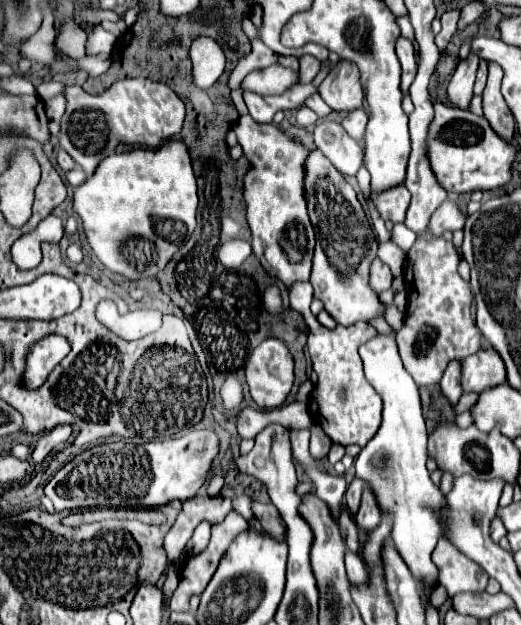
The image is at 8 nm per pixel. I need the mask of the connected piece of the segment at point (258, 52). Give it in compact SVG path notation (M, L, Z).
M253 41L251 45L253 45L251 53L241 57L239 63L235 65L235 69L231 71L231 75L227 77L229 89L237 89L239 83L241 83L241 77L245 77L245 73L249 73L253 69L263 69L267 65L277 63L277 55L273 57L273 51L269 47L265 47L261 41Z

